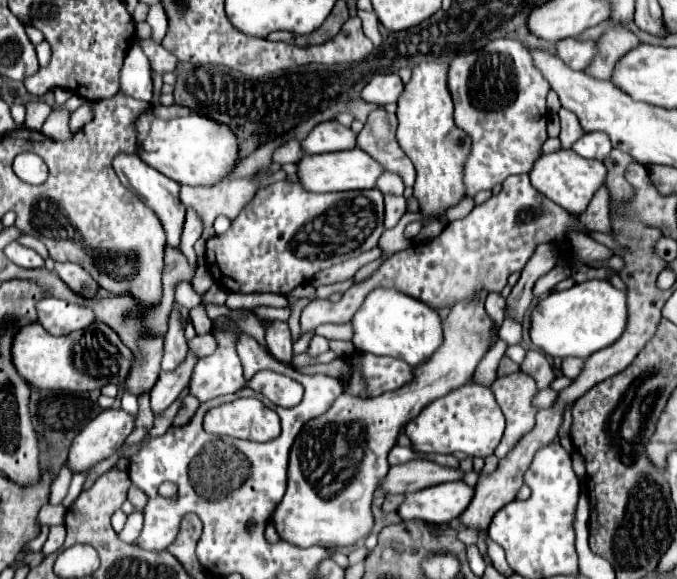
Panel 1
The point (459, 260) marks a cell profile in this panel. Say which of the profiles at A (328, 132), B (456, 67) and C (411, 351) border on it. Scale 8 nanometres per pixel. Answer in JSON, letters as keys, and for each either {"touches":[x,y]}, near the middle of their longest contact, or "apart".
{"A":"apart","B":{"touches":[513,174]},"C":{"touches":[397,290]}}

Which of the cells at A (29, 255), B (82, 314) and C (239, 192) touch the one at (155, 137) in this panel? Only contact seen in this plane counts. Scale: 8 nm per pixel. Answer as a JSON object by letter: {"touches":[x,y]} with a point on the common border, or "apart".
{"A":"apart","B":"apart","C":{"touches":[204,186]}}

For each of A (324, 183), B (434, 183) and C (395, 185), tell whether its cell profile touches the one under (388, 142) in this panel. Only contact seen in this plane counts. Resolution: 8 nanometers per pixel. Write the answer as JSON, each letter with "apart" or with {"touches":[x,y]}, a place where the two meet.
{"A":{"touches":[371,157]},"B":{"touches":[403,150]},"C":{"touches":[396,174]}}

